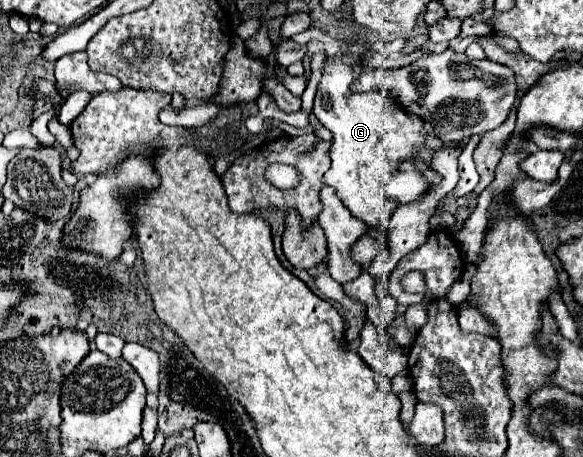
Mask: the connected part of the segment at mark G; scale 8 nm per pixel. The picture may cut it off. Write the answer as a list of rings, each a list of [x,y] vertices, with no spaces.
[[[345,53],[341,57],[327,57],[321,69],[321,81],[317,85],[317,93],[315,93],[315,107],[313,113],[315,117],[333,133],[333,143],[331,143],[331,169],[323,175],[323,183],[331,185],[339,199],[343,201],[343,205],[363,223],[367,223],[371,229],[379,229],[377,239],[383,243],[383,251],[387,251],[387,231],[385,231],[385,223],[391,217],[391,213],[395,211],[395,203],[387,201],[379,195],[377,187],[377,177],[379,173],[389,173],[395,171],[399,167],[401,161],[411,159],[417,151],[423,149],[425,143],[425,135],[421,133],[423,129],[423,119],[409,115],[409,111],[405,111],[397,99],[393,99],[391,95],[381,93],[379,89],[367,91],[367,93],[353,93],[351,87],[353,83],[361,77],[361,73],[365,73],[365,65],[363,65],[365,55],[355,55],[355,53]]]

